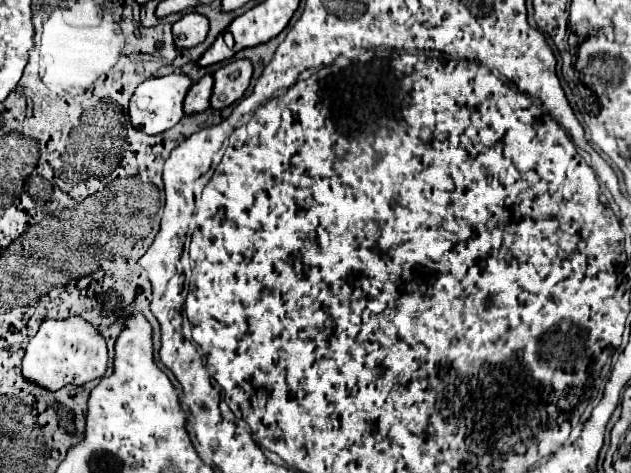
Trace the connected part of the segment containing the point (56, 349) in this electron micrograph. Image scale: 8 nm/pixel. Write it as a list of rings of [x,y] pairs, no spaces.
[[[81,316],[63,320],[45,320],[39,332],[29,340],[21,360],[21,374],[27,382],[49,392],[57,392],[67,384],[83,386],[95,378],[103,378],[107,370],[107,344],[99,330]]]

